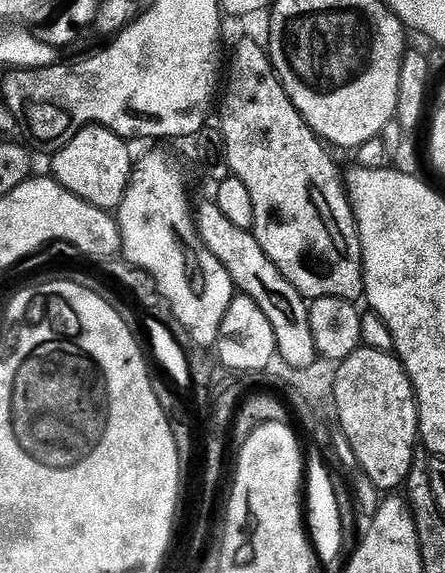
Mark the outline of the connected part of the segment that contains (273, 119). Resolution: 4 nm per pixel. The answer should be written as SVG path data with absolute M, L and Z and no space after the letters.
M241 39L237 43L237 48L233 51L233 56L227 59L227 75L229 71L229 80L224 80L223 94L219 99L219 107L221 103L221 131L219 130L219 139L223 144L223 159L231 170L232 178L243 181L243 185L247 185L247 193L251 193L251 205L255 205L255 221L253 222L253 235L259 241L259 245L263 249L263 253L273 264L279 269L279 273L283 273L283 277L287 277L287 281L291 281L291 285L295 285L295 289L304 295L306 300L322 299L323 297L335 297L336 299L347 299L357 301L364 296L365 293L365 262L361 256L361 238L359 237L359 229L357 228L357 216L353 211L353 204L349 197L346 180L343 178L343 171L337 168L335 160L329 156L330 148L326 146L322 140L305 123L304 117L295 109L295 105L287 97L287 93L283 89L283 85L279 81L279 77L273 71L273 62L269 60L269 52L264 46L261 47L253 39Z

